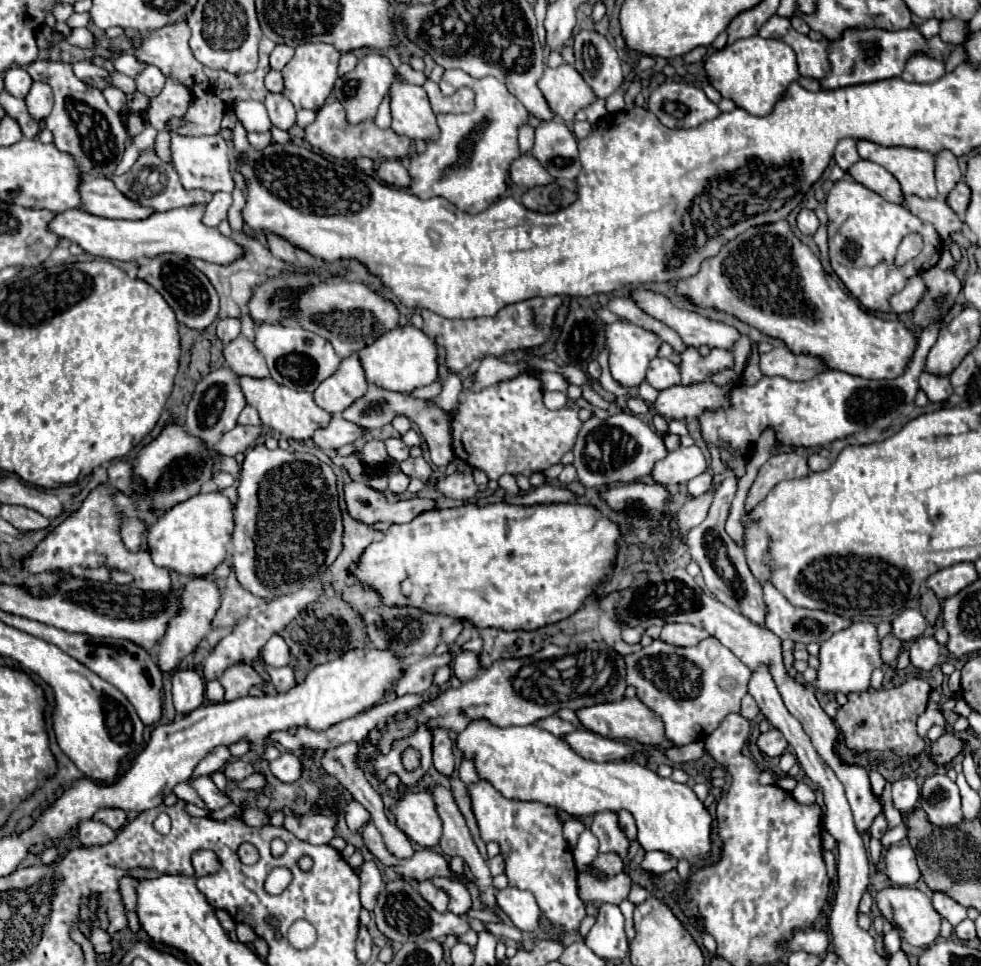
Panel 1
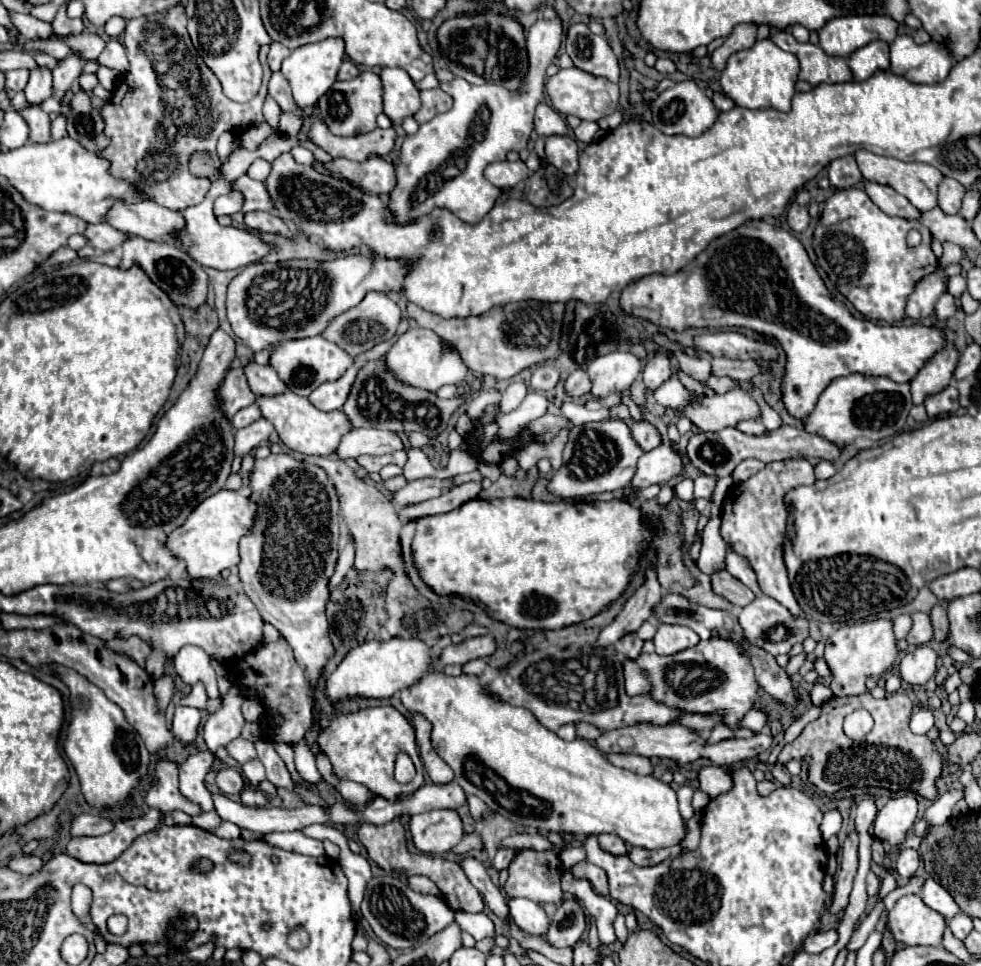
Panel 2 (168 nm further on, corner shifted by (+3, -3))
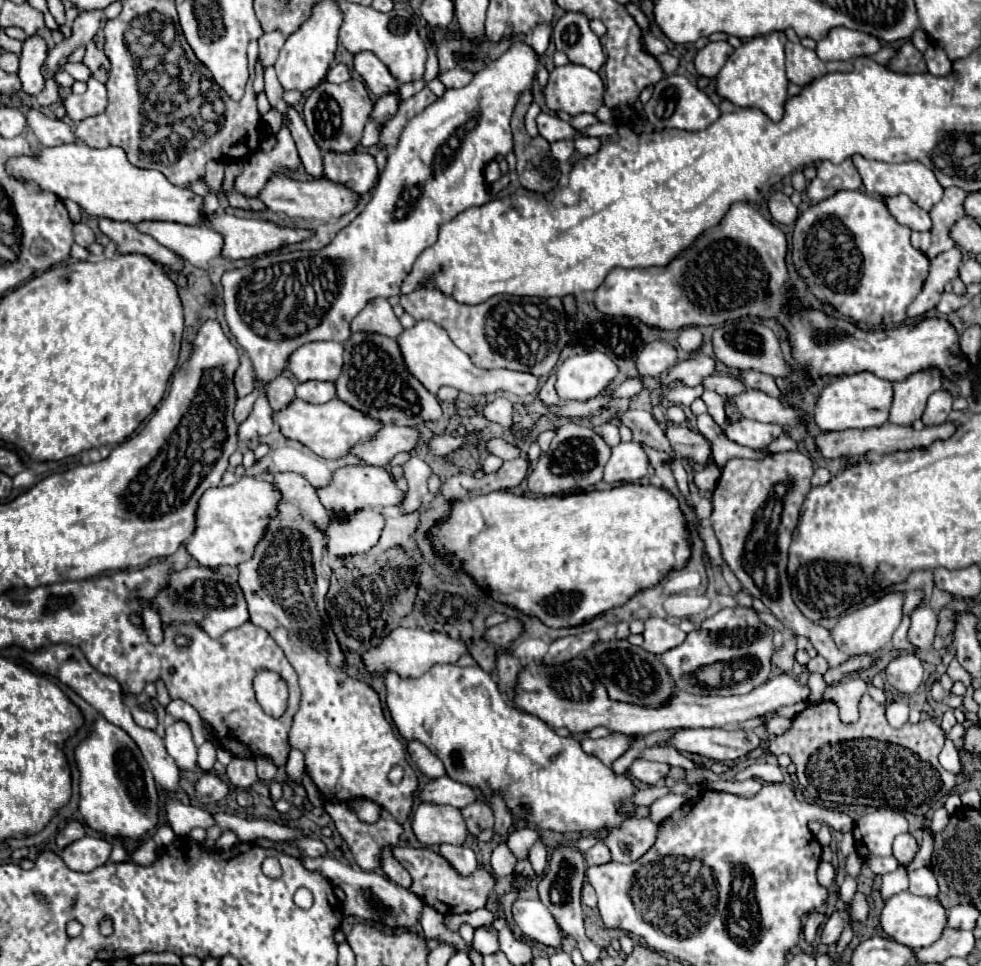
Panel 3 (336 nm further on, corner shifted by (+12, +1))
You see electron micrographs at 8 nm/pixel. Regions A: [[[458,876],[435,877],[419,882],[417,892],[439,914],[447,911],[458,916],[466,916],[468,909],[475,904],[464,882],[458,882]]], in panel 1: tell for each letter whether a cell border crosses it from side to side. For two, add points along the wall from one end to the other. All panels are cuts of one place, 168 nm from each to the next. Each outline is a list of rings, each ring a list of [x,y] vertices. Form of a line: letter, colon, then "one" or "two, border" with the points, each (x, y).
A: two, border (431, 879), (431, 883), (439, 887), (446, 894), (448, 901), (447, 910)

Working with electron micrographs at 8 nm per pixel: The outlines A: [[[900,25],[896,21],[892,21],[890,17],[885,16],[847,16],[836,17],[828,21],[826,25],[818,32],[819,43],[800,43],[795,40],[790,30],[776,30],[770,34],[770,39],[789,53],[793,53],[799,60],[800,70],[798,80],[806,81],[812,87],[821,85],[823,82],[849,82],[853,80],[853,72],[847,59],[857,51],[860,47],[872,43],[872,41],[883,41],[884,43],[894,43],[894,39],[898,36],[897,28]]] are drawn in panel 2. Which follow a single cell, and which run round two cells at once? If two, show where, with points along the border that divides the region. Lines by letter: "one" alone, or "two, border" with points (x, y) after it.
A: two, border (818, 44), (829, 55), (841, 56), (845, 60)

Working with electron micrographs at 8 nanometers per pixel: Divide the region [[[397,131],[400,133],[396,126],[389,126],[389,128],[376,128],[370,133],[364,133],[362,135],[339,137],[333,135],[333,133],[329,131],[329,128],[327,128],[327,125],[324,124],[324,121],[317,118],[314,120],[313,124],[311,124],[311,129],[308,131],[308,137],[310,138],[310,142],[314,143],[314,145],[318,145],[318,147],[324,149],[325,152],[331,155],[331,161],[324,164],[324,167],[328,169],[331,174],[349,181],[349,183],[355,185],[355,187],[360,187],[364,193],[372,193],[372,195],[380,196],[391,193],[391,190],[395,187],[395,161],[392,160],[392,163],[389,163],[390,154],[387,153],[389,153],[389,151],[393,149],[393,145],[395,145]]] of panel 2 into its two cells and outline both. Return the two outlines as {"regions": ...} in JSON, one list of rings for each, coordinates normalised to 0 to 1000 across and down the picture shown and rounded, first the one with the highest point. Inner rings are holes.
{"regions":[[[[325,122],[321,123],[319,128],[317,128],[317,134],[314,136],[314,142],[316,147],[320,150],[324,150],[327,154],[337,160],[337,164],[350,163],[353,165],[358,165],[358,167],[372,167],[376,161],[384,160],[386,163],[397,163],[397,156],[401,154],[403,150],[403,144],[405,144],[405,136],[408,138],[404,130],[397,130],[397,133],[383,133],[377,138],[371,138],[369,140],[361,140],[359,142],[346,142],[339,140],[330,125]]],[[[376,161],[372,167],[358,167],[350,163],[337,164],[330,170],[337,180],[367,194],[371,200],[387,203],[399,200],[403,194],[403,167],[397,163]]]]}

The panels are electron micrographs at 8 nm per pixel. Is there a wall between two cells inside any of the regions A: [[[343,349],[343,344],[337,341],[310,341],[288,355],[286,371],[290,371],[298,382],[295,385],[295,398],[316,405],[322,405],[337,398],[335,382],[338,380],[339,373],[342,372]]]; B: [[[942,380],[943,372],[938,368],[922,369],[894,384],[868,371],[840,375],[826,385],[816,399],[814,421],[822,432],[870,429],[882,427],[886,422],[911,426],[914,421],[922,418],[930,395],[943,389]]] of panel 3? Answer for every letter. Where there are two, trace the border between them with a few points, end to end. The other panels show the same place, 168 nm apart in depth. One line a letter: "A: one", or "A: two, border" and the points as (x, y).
A: two, border (334, 382), (311, 379), (298, 383)
B: two, border (893, 384), (893, 399), (889, 409), (889, 421)

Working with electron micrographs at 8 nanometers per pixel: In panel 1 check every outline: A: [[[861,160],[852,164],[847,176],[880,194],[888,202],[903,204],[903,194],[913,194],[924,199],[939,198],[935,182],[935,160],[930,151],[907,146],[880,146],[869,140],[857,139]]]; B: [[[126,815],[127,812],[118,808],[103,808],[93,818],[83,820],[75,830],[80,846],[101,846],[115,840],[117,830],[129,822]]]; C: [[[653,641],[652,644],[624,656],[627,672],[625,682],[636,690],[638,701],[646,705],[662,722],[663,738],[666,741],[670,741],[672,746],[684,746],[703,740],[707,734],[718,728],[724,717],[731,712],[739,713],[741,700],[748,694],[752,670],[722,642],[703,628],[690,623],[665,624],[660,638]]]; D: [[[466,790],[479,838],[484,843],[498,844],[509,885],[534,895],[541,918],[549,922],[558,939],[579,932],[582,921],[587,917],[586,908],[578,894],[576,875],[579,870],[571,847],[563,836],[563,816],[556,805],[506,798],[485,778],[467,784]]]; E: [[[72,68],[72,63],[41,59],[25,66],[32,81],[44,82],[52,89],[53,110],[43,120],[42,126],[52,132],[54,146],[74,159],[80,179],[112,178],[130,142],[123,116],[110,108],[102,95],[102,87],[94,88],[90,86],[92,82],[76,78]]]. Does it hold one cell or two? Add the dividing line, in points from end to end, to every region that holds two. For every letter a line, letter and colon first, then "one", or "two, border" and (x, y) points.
A: two, border (861, 159), (869, 159), (879, 163), (897, 181), (903, 193)
B: two, border (92, 818), (103, 821), (116, 831)
C: two, border (710, 636), (701, 639), (694, 645), (688, 646), (678, 646), (659, 639)
D: one
E: one

